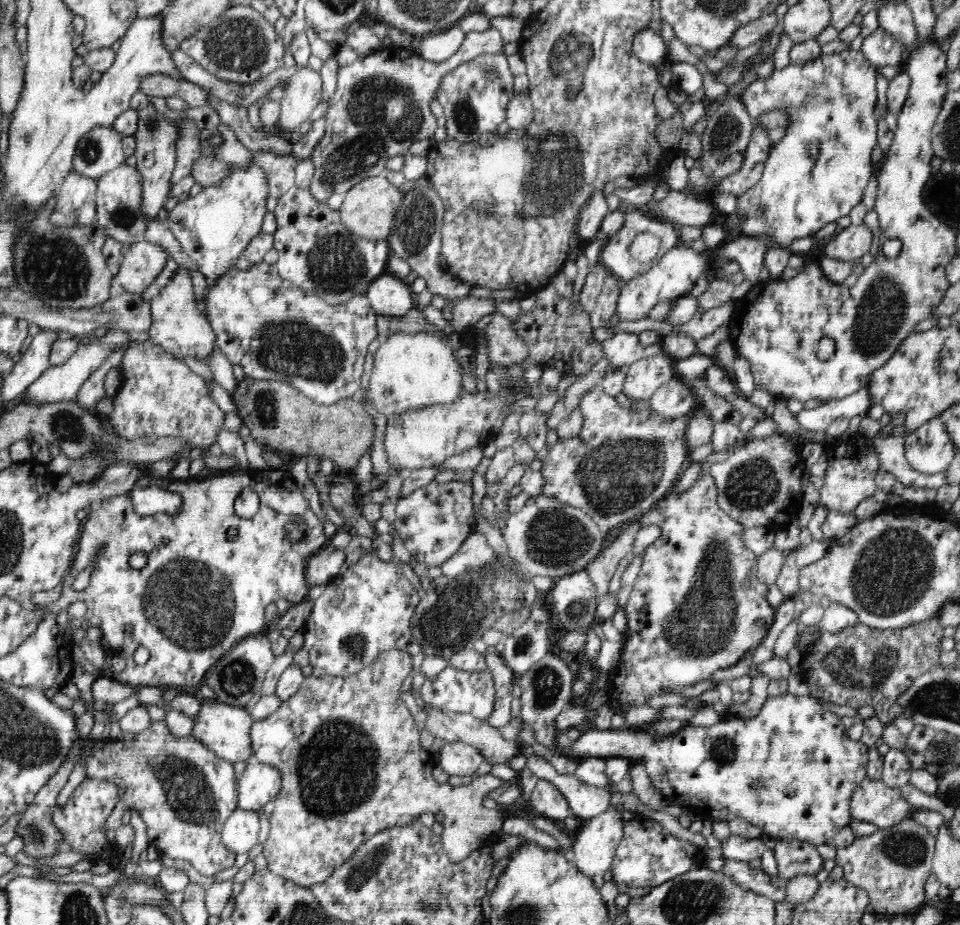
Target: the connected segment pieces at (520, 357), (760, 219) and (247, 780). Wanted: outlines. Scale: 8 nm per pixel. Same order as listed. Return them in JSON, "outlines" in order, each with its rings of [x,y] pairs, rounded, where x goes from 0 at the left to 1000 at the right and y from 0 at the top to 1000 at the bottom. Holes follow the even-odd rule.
{"outlines":[[[[518,336],[511,339],[513,346],[505,356],[508,369],[508,390],[519,397],[544,395],[550,384],[550,373],[535,356],[534,346]]],[[[884,51],[869,58],[855,58],[840,69],[823,69],[815,76],[806,76],[800,85],[788,85],[771,104],[771,111],[788,128],[800,121],[819,121],[823,135],[811,156],[805,156],[797,176],[794,192],[767,216],[767,227],[757,235],[765,246],[776,255],[804,257],[805,266],[821,268],[829,258],[844,256],[875,236],[885,232],[886,227],[898,218],[900,203],[904,199],[910,179],[908,164],[914,154],[914,72],[897,54]],[[769,230],[775,230],[772,239]]],[[[264,821],[246,844],[247,874],[269,878],[290,858],[293,837],[289,830]]]]}

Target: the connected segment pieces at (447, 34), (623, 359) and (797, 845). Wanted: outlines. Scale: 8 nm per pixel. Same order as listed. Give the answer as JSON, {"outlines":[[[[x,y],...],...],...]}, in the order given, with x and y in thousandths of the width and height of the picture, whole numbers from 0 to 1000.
{"outlines":[[[[476,25],[467,31],[442,38],[434,55],[442,65],[459,68],[475,58],[483,45],[484,35]]],[[[651,358],[639,361],[636,365],[629,368],[628,379],[640,400],[648,400],[648,402],[669,387],[676,387],[691,381],[688,371],[671,376],[667,372],[666,362]]],[[[810,907],[805,919],[810,933],[809,945],[820,952],[831,945],[849,947],[857,939],[859,930],[852,922],[851,915],[844,910]]]]}

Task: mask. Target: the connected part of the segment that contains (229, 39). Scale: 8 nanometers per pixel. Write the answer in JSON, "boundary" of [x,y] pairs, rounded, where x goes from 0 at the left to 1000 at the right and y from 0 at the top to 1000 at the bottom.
{"boundary":[[[260,4],[235,10],[204,37],[190,43],[188,52],[218,80],[248,92],[258,92],[279,83],[294,70],[293,64],[297,61],[294,37],[288,35],[285,27]]]}

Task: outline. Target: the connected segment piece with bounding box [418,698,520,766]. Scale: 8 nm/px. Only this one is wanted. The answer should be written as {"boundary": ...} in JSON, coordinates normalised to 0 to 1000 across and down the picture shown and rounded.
{"boundary":[[[435,755],[438,764],[444,770],[443,787],[453,797],[461,798],[466,802],[483,802],[497,809],[500,815],[513,828],[517,826],[529,826],[532,819],[541,815],[542,805],[526,799],[517,786],[513,786],[507,779],[498,777],[492,772],[481,771],[465,771],[458,766],[448,764],[446,761],[441,761]]]}

